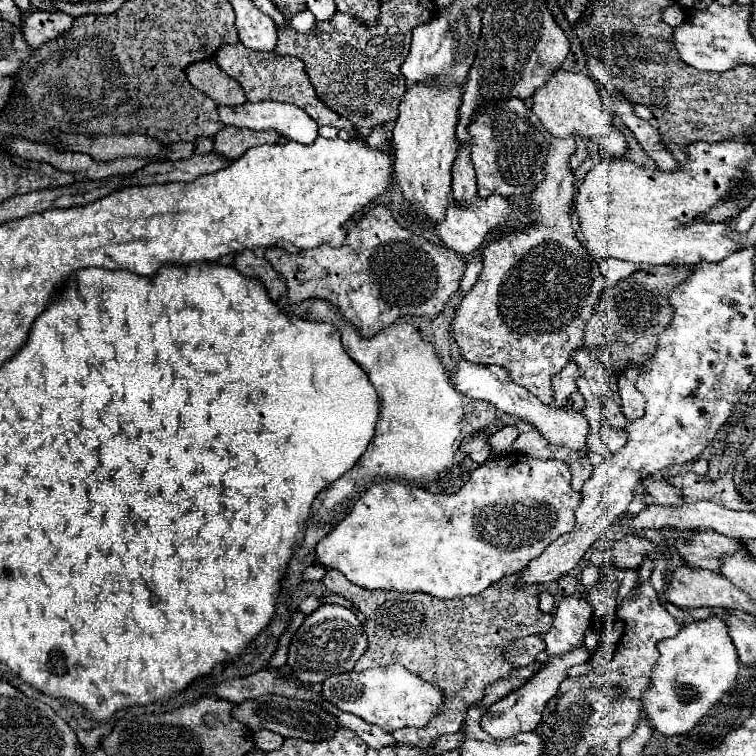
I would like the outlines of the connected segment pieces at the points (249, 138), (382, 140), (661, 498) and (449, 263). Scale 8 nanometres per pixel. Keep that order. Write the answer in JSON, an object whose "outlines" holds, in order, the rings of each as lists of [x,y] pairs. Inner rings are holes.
{"outlines":[[[[223,127],[215,135],[215,147],[213,151],[219,151],[219,155],[227,155],[227,159],[239,159],[245,151],[265,145],[265,143],[279,143],[281,135],[277,131],[251,131],[251,129],[239,129],[239,127]]],[[[373,129],[371,131],[371,135],[367,137],[367,143],[371,145],[371,147],[385,147],[385,145],[389,145],[389,139],[387,139],[387,135],[385,135],[385,131],[383,129]]],[[[643,477],[641,485],[643,485],[645,493],[653,497],[653,503],[661,503],[661,505],[681,505],[683,503],[679,489],[671,487],[661,477]]],[[[383,205],[371,207],[351,223],[343,245],[337,249],[315,247],[287,255],[285,249],[269,247],[265,255],[287,279],[291,303],[301,303],[307,297],[327,299],[363,337],[377,333],[403,315],[435,319],[457,291],[465,271],[465,259],[459,253],[403,229]]]]}

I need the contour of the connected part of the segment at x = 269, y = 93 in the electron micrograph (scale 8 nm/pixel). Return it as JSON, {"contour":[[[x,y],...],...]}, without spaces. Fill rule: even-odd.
{"contour":[[[241,41],[235,43],[235,45],[221,45],[215,53],[215,61],[219,63],[219,67],[223,71],[227,71],[227,75],[231,75],[235,81],[241,83],[241,87],[245,89],[245,95],[247,95],[247,101],[289,101],[289,103],[295,103],[299,105],[303,111],[307,111],[315,121],[317,125],[331,125],[335,129],[345,129],[349,131],[349,135],[357,137],[357,133],[353,131],[351,123],[347,123],[347,119],[343,119],[341,115],[337,115],[335,111],[331,111],[329,107],[325,107],[321,103],[321,99],[317,97],[307,73],[305,73],[305,67],[303,67],[303,61],[297,59],[297,57],[279,57],[277,53],[269,51],[253,51],[253,49],[247,49]]]}

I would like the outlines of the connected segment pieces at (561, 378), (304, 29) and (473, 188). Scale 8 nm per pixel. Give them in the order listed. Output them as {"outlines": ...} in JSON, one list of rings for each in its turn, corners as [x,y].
{"outlines":[[[[569,361],[563,367],[563,371],[551,379],[551,387],[553,387],[553,403],[551,405],[553,407],[557,407],[557,409],[565,407],[569,395],[577,391],[577,385],[575,385],[577,375],[579,375],[579,367],[573,361]]],[[[305,9],[305,11],[297,13],[295,17],[291,17],[289,23],[291,23],[291,27],[295,27],[301,33],[309,33],[311,27],[315,27],[315,17],[313,17],[313,13],[309,9]]],[[[459,143],[457,157],[453,161],[453,199],[457,203],[471,203],[473,197],[477,197],[477,183],[475,183],[475,169],[469,157],[469,145]]]]}

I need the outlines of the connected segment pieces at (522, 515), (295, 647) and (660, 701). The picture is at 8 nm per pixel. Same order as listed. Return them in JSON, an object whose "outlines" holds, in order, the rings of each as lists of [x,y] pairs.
{"outlines":[[[[529,455],[493,457],[479,465],[469,481],[451,495],[433,495],[425,489],[383,481],[371,485],[355,509],[315,547],[315,563],[341,571],[351,583],[363,589],[423,591],[435,597],[479,595],[491,583],[513,575],[543,553],[563,533],[575,527],[575,509],[581,495],[571,489],[569,465],[557,459],[533,459]]],[[[321,605],[321,609],[315,609],[301,627],[295,631],[289,653],[287,653],[287,663],[293,669],[293,677],[299,679],[305,685],[315,685],[323,683],[327,677],[345,673],[353,669],[353,663],[363,655],[367,649],[367,635],[361,627],[361,623],[355,619],[353,613],[341,613],[341,605]]],[[[719,617],[707,621],[693,621],[681,627],[681,633],[657,643],[661,653],[653,673],[649,689],[643,691],[641,703],[653,729],[671,737],[689,733],[709,707],[733,687],[737,677],[739,655],[727,635],[727,625]]]]}

